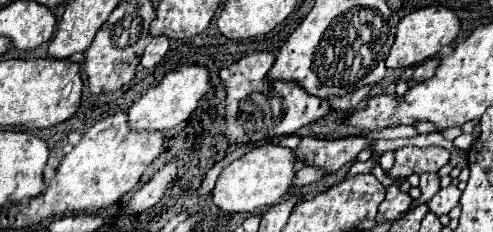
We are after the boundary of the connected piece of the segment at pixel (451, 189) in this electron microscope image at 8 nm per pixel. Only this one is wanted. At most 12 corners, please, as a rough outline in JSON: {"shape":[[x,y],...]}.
{"shape":[[456,186],[440,188],[428,202],[436,216],[448,214],[460,202]]}

